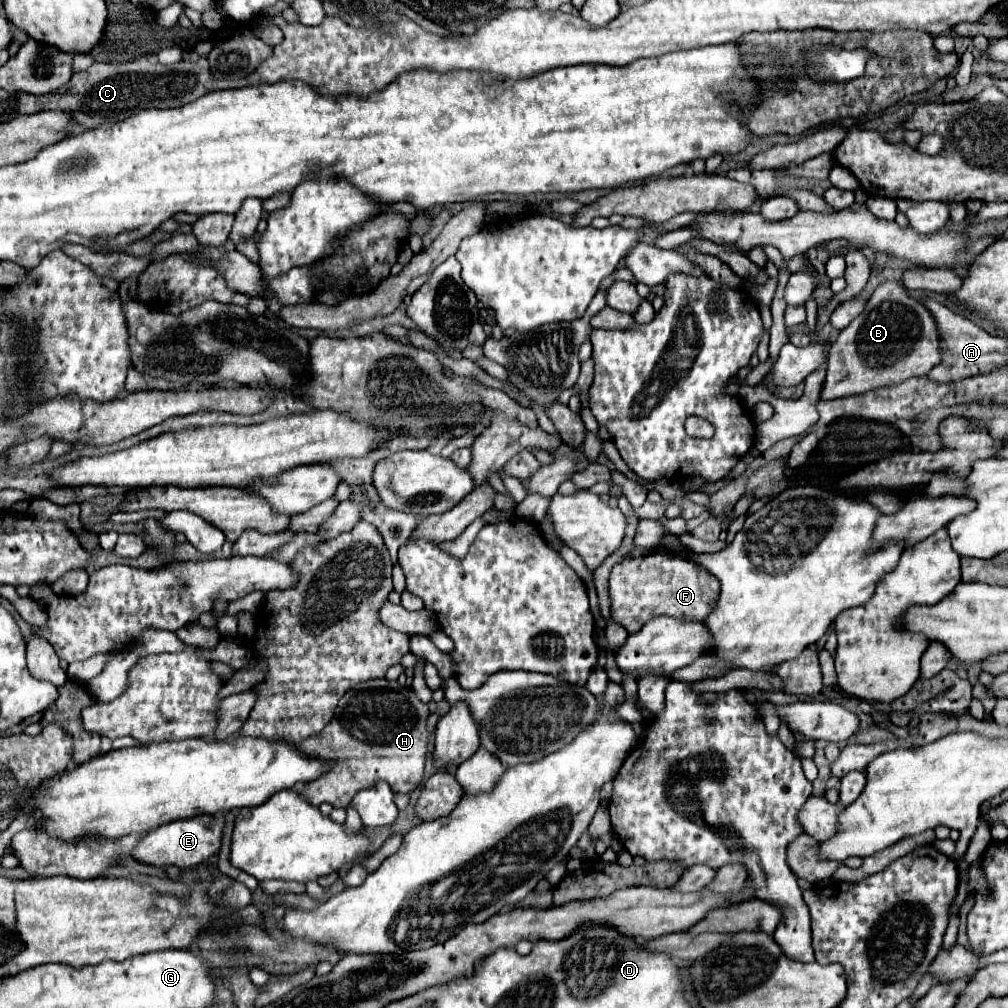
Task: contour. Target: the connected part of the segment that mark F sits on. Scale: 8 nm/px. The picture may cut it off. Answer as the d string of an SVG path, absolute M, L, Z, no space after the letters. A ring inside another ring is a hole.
M654 552L642 559L624 559L612 567L608 579L610 617L618 625L622 625L628 633L640 631L646 621L658 615L704 621L714 611L718 591L720 591L718 581L702 565L696 565L679 556ZM620 583L626 587L620 587Z

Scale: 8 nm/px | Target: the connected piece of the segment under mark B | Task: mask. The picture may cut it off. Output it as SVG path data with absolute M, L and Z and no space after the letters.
M884 281L874 289L866 309L830 345L828 373L820 397L836 399L894 385L902 379L926 375L940 361L940 331L934 315L908 293L902 281Z

